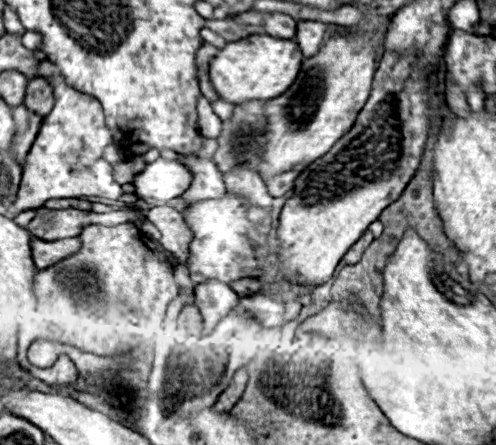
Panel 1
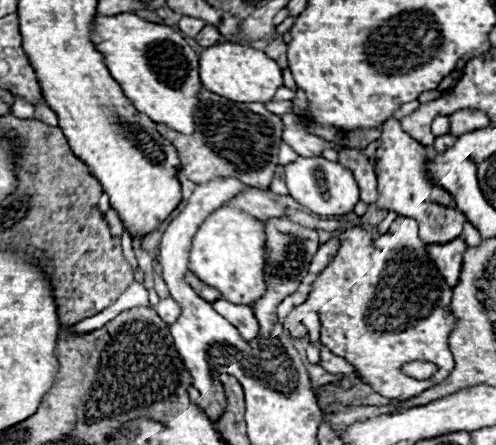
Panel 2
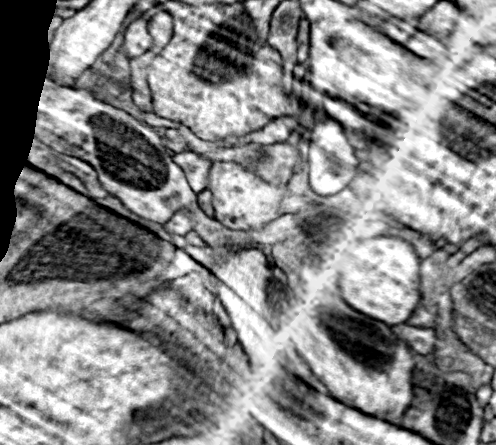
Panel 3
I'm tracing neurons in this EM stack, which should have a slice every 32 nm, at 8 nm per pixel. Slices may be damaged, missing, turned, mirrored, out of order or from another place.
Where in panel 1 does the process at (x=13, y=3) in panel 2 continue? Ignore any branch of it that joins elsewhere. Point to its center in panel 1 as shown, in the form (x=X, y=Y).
(x=463, y=14)

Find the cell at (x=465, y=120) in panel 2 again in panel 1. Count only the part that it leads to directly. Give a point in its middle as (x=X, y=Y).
(x=10, y=86)

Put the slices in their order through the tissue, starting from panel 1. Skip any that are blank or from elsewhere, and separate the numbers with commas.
1, 3, 2

